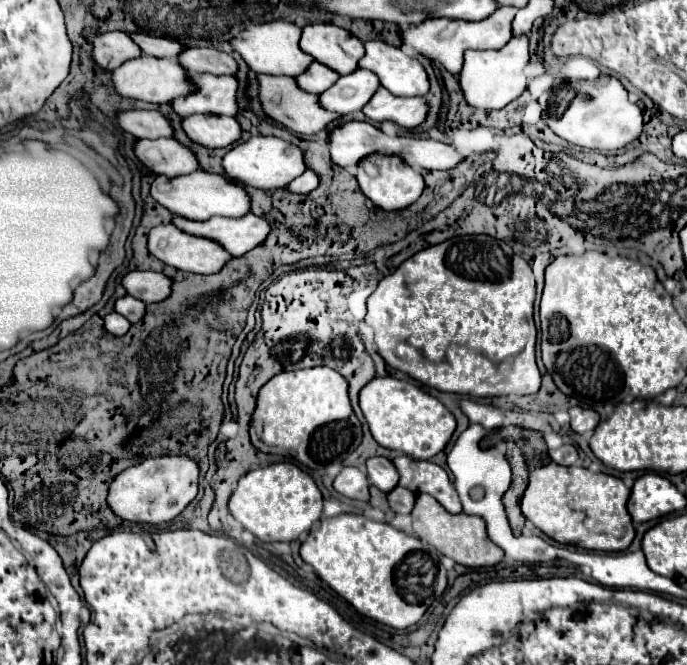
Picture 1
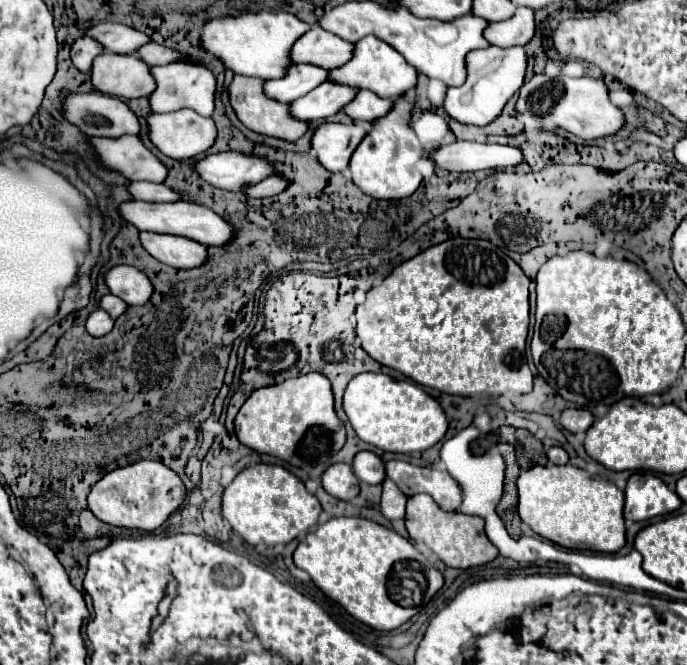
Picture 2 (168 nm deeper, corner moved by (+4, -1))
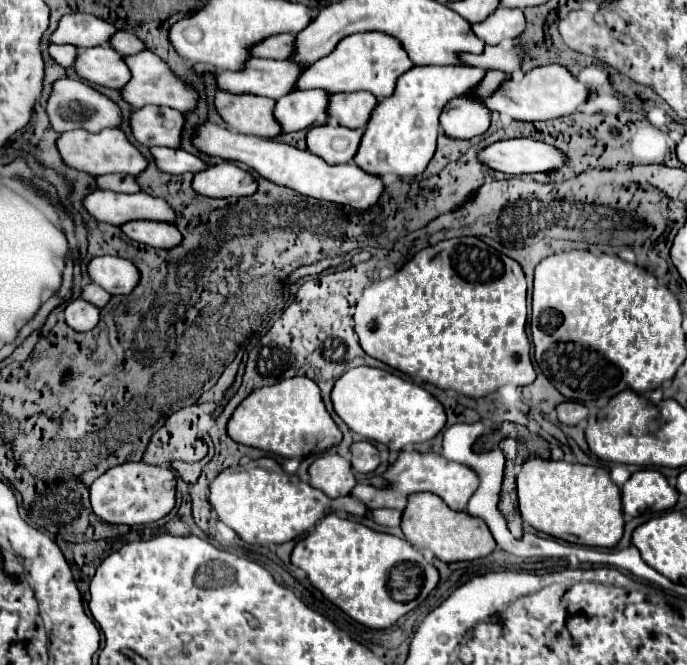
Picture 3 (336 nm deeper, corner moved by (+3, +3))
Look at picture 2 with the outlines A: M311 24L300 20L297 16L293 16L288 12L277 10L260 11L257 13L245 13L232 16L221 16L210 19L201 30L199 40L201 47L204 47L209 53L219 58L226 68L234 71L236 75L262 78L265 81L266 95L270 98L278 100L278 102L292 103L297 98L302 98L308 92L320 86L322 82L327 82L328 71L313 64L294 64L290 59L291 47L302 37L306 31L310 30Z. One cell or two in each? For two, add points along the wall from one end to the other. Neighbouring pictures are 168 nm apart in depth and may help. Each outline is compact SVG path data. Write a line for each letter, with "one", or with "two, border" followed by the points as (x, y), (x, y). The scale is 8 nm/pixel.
A: two, border (292, 62), (281, 77), (265, 81)

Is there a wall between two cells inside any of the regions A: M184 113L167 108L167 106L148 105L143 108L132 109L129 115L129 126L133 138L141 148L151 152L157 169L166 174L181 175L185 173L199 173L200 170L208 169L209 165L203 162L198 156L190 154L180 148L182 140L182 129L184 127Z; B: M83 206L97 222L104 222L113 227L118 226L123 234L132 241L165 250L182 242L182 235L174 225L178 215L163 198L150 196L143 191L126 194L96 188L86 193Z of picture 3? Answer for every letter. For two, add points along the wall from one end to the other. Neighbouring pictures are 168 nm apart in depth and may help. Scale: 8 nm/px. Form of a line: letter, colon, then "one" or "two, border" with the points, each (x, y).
A: two, border (179, 148), (155, 145), (147, 149)
B: two, border (173, 224), (168, 221), (138, 218), (125, 221), (118, 226)

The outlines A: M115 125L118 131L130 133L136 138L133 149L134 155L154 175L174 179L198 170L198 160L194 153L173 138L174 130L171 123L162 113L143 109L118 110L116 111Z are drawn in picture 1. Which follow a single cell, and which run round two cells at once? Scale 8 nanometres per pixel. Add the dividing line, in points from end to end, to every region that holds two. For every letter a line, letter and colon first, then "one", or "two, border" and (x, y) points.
A: two, border (172, 137), (154, 138), (136, 138)

